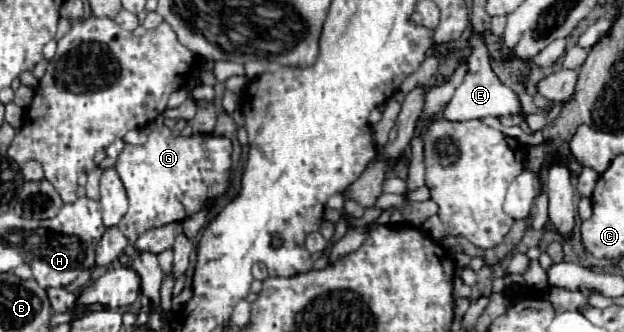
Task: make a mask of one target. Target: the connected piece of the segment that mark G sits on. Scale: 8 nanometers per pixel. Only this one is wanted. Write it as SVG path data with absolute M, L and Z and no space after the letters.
M161 127L149 135L145 145L125 145L115 167L129 197L129 211L119 223L121 233L135 243L147 229L183 221L197 213L205 205L205 199L217 199L229 189L229 169L231 141L227 137L173 137L169 127Z

